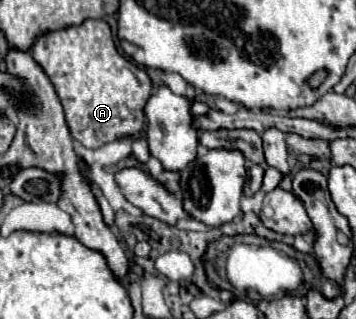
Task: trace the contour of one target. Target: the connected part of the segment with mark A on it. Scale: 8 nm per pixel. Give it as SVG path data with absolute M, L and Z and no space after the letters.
M87 19L79 27L43 35L33 45L31 55L53 83L75 141L89 149L99 149L123 137L137 137L143 131L143 107L151 95L151 79L117 51L105 21Z

